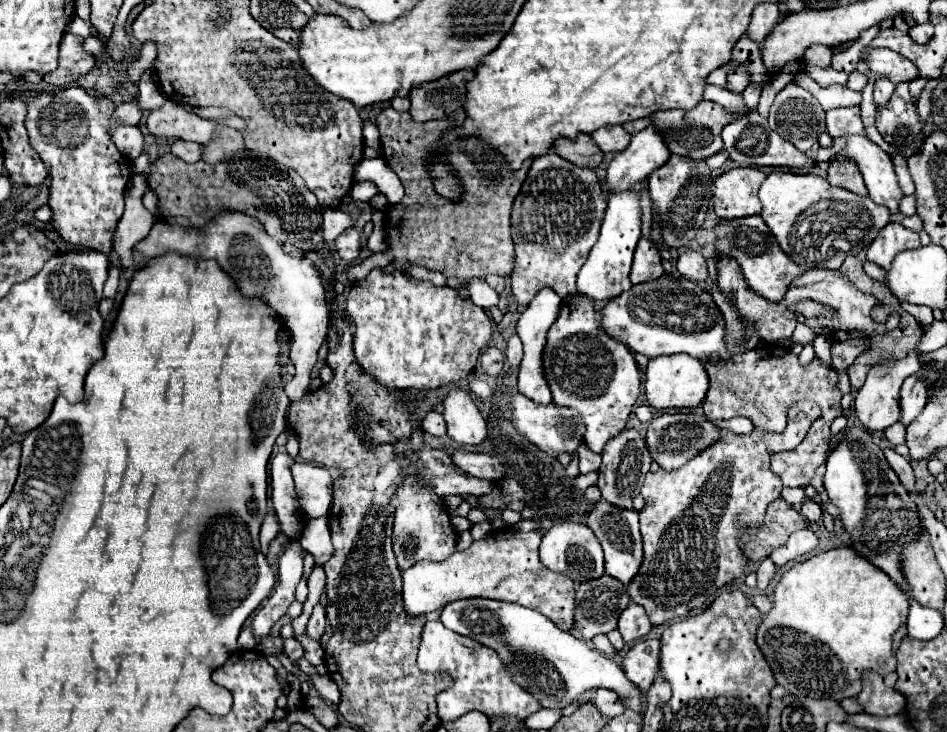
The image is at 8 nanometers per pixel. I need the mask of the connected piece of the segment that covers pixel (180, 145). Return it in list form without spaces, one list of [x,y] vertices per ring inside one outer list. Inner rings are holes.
[[[175,140],[171,146],[171,152],[185,162],[199,162],[203,158],[203,144],[187,142],[187,140]]]

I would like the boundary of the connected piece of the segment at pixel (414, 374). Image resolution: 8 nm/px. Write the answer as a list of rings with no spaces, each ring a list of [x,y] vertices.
[[[371,270],[363,280],[349,288],[345,298],[345,320],[355,326],[353,350],[361,370],[389,390],[437,390],[451,382],[465,380],[477,364],[479,354],[489,346],[493,324],[487,312],[471,300],[463,300],[453,288],[437,288],[429,280],[417,280],[407,272],[385,274]]]

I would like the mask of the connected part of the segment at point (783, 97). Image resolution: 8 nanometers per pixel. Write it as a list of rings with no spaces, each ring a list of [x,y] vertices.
[[[789,84],[777,96],[769,110],[769,126],[773,132],[795,144],[799,152],[807,154],[813,144],[817,144],[817,136],[825,132],[821,126],[825,120],[825,112],[819,102],[801,86]]]

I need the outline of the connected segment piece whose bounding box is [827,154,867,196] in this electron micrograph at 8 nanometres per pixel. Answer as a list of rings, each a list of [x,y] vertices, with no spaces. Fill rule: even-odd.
[[[837,154],[831,158],[827,180],[833,186],[841,186],[841,188],[847,188],[859,196],[867,196],[867,188],[863,184],[863,178],[859,176],[855,164],[851,164],[851,160],[847,160],[845,156]]]

